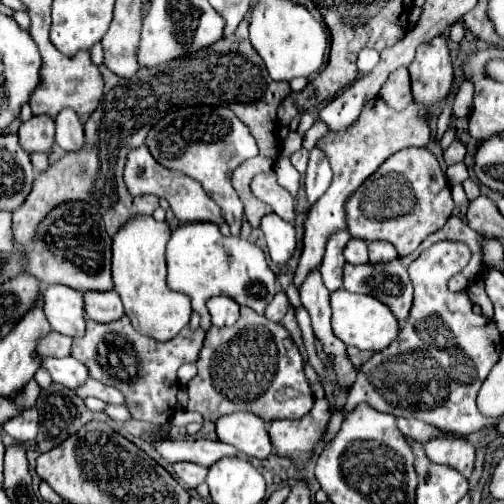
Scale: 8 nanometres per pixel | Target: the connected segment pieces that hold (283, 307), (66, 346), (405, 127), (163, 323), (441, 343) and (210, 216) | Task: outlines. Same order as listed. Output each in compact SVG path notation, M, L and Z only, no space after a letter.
M278 292L278 294L274 296L274 300L266 306L264 316L266 316L268 320L272 320L272 322L280 322L280 318L288 312L288 308L292 308L292 304L288 302L286 292Z
M50 332L44 334L38 340L38 352L44 356L56 356L56 358L64 358L70 354L70 346L72 346L72 338L58 334L58 332Z
M374 98L372 102L368 102L368 106L364 106L356 126L352 126L352 130L348 130L348 134L328 132L324 138L320 138L316 142L316 146L328 158L332 172L334 172L334 178L332 178L330 188L308 210L308 216L304 220L304 240L302 240L304 246L302 246L302 254L298 260L298 268L294 272L294 286L296 288L300 288L304 284L304 280L308 278L308 274L320 266L328 238L332 234L336 234L338 230L346 230L344 204L352 196L352 192L356 192L360 188L360 184L370 174L374 174L376 168L386 158L390 158L398 150L404 150L410 146L426 146L428 140L430 140L430 128L426 122L426 110L420 110L420 106L410 104L406 110L396 112L396 110L384 106L384 102L380 102L380 98Z
M136 214L136 216L128 218L112 238L112 284L114 284L114 290L120 294L124 312L132 320L132 326L140 334L156 338L160 342L174 338L188 324L190 312L192 312L188 296L168 290L168 286L166 286L166 256L164 256L164 252L166 252L168 238L170 238L170 226L166 222L156 222L152 216L146 216L146 214Z
M448 240L448 242L436 242L432 248L424 250L410 266L408 274L414 284L414 304L410 310L410 316L402 324L398 338L384 350L376 352L372 360L368 360L356 378L356 384L352 386L348 394L348 402L342 410L344 416L348 416L350 410L354 410L358 404L366 402L378 412L392 414L396 418L416 418L430 426L440 428L442 432L454 432L458 436L466 436L472 432L478 432L484 426L494 426L500 418L488 420L484 418L476 408L476 394L492 370L492 366L498 362L502 352L502 336L492 326L492 320L474 314L472 302L468 294L452 294L448 290L448 280L458 274L468 262L470 262L470 248L464 242Z
M140 146L136 150L132 150L128 154L128 160L126 160L126 168L124 168L124 182L128 186L128 192L134 194L134 196L142 196L142 194L154 194L158 198L166 198L168 204L170 204L170 210L174 212L174 216L180 220L180 222L198 222L198 220L204 220L204 222L212 222L220 228L220 232L224 236L230 236L230 228L222 216L222 210L220 206L204 192L204 188L184 176L184 174L176 174L176 172L170 172L170 170L164 170L164 166L160 166L152 154L148 152L146 146Z

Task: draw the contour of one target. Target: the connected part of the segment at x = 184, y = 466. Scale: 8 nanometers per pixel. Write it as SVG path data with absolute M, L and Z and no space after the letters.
M176 462L172 464L175 477L186 488L196 488L200 482L204 482L206 478L206 468L200 464L192 464L192 462Z

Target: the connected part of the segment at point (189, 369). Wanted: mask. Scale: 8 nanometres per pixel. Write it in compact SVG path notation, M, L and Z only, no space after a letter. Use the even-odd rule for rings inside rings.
M196 363L185 364L177 372L177 378L181 385L186 386L188 382L197 374Z

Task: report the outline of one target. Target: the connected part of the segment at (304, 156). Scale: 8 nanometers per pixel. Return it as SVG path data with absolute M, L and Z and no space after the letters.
M300 148L300 150L290 158L290 162L292 162L292 166L294 166L300 174L304 174L304 172L306 172L306 164L308 164L308 152L306 152L304 148Z

